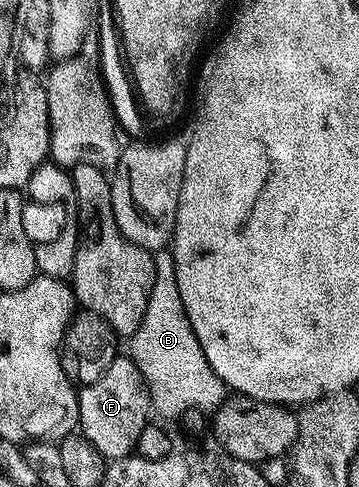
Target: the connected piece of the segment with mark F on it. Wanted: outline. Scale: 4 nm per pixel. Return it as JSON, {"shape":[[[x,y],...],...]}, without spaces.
{"shape":[[[118,354],[107,365],[107,373],[99,381],[86,383],[78,390],[79,431],[86,435],[99,449],[106,461],[123,459],[137,450],[139,433],[143,433],[146,423],[151,419],[149,390],[145,387],[145,378],[139,373],[135,361],[128,354]]]}

